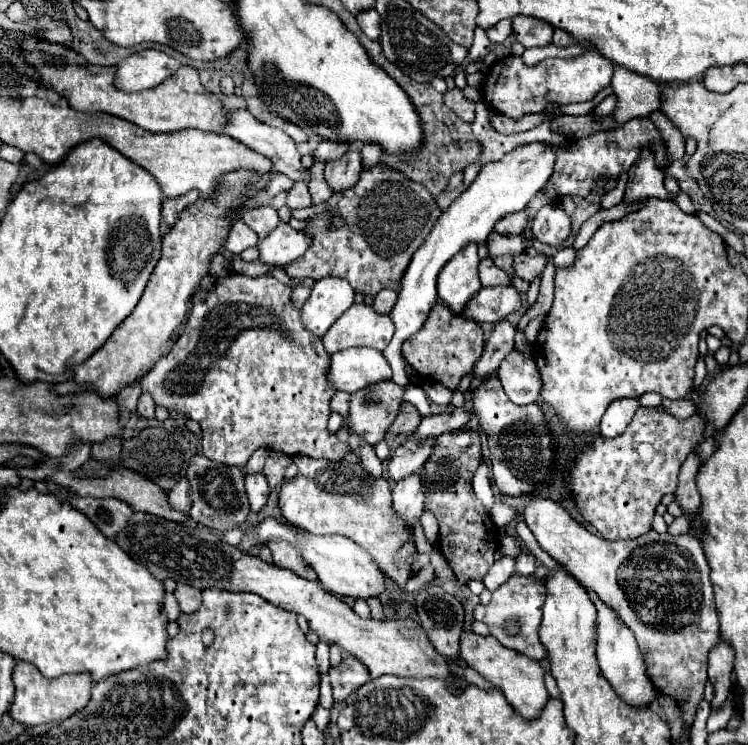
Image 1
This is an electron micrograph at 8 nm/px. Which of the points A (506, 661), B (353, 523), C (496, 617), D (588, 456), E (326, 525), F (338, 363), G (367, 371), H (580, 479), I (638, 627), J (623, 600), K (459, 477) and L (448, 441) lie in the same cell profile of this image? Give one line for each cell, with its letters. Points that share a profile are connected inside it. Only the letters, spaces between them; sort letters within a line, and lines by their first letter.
A
B E
C
D H
F G
I J
K L

